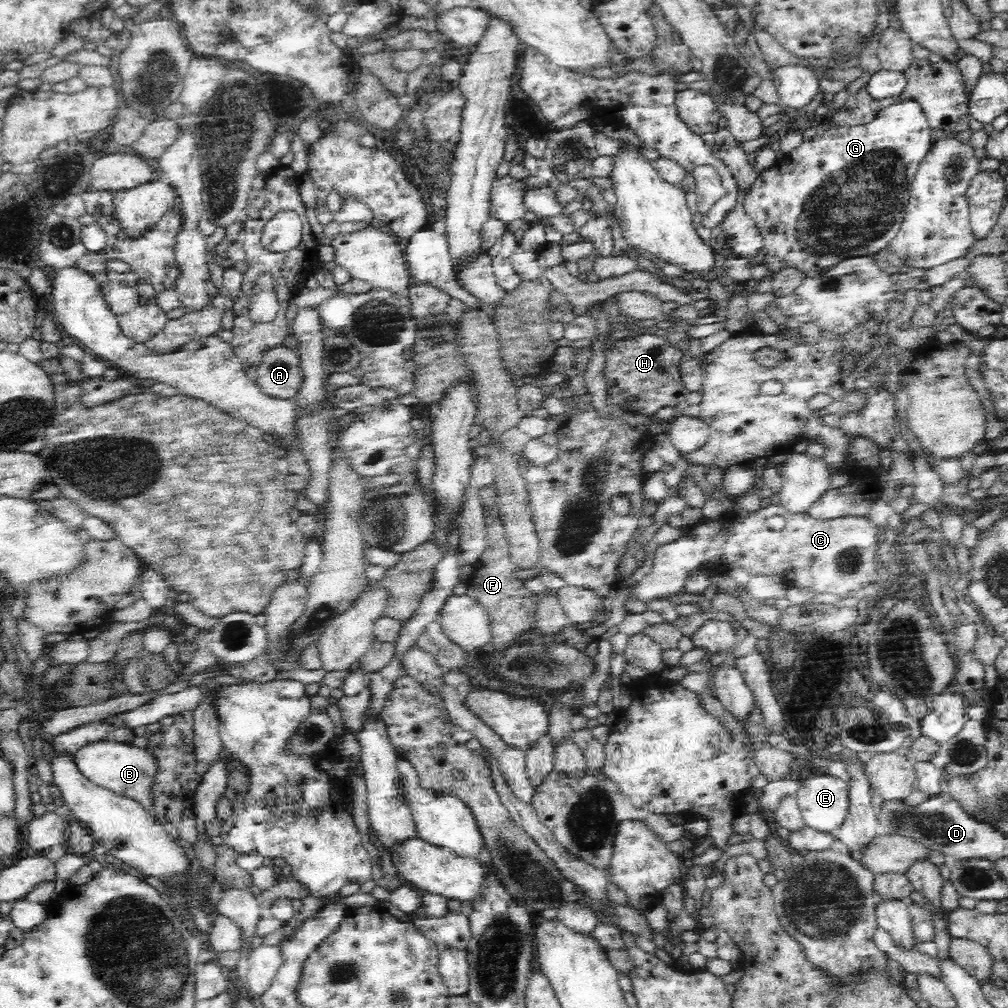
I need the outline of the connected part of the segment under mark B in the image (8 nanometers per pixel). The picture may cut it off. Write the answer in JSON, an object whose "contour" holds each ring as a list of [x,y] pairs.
{"contour":[[[99,741],[80,748],[73,756],[80,773],[96,786],[135,800],[146,812],[154,816],[156,807],[153,797],[158,776],[158,761],[148,748],[137,748],[128,743]]]}

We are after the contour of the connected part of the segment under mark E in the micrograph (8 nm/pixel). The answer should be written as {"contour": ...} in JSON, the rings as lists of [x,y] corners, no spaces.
{"contour":[[[819,773],[805,780],[796,794],[805,826],[837,835],[849,812],[848,792],[841,778]]]}

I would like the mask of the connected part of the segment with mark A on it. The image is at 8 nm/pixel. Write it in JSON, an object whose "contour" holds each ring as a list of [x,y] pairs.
{"contour":[[[282,344],[262,353],[256,386],[271,398],[294,400],[303,383],[300,350],[292,350]]]}

